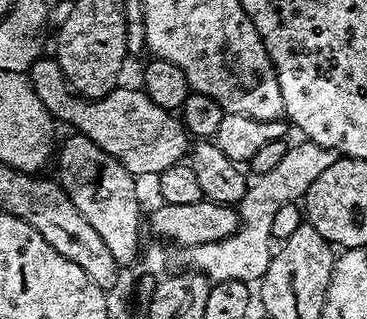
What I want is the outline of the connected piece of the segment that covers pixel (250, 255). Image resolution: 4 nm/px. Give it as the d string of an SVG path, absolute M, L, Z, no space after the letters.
M304 139L303 144L292 143L288 147L285 158L269 174L255 176L250 181L247 197L238 204L239 228L232 236L224 240L200 244L194 249L194 267L207 277L208 281L217 280L246 280L258 282L262 280L265 270L269 270L269 262L273 255L273 214L277 214L279 198L302 198L307 195L309 186L333 166L337 159L336 153L329 151L325 146L317 146L312 140Z

